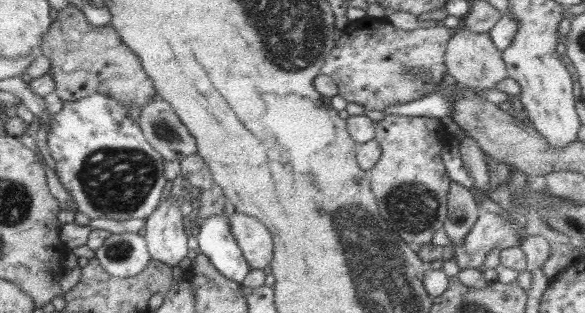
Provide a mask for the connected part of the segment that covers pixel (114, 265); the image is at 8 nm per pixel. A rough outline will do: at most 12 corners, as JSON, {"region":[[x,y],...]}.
{"region":[[134,231],[111,233],[95,254],[117,278],[138,276],[153,260]]}

